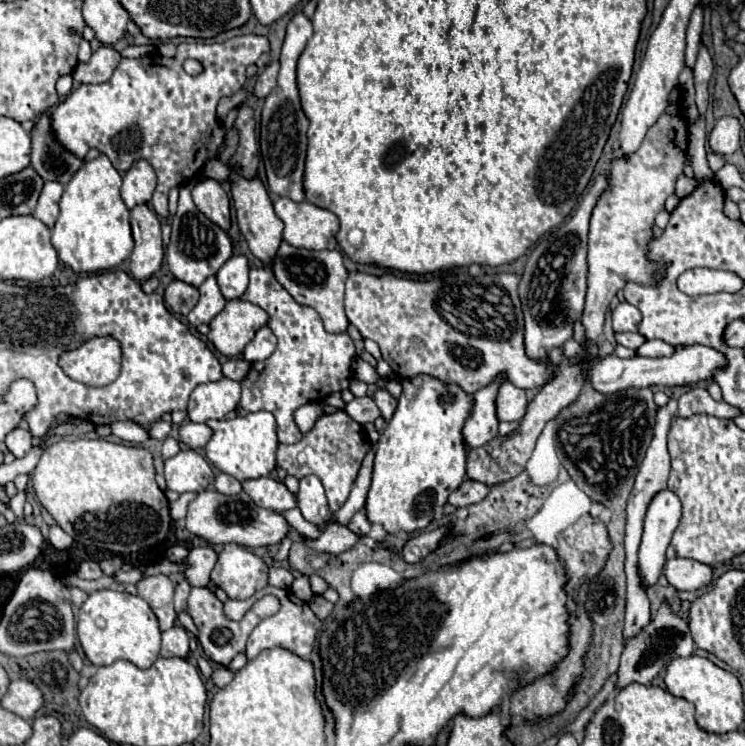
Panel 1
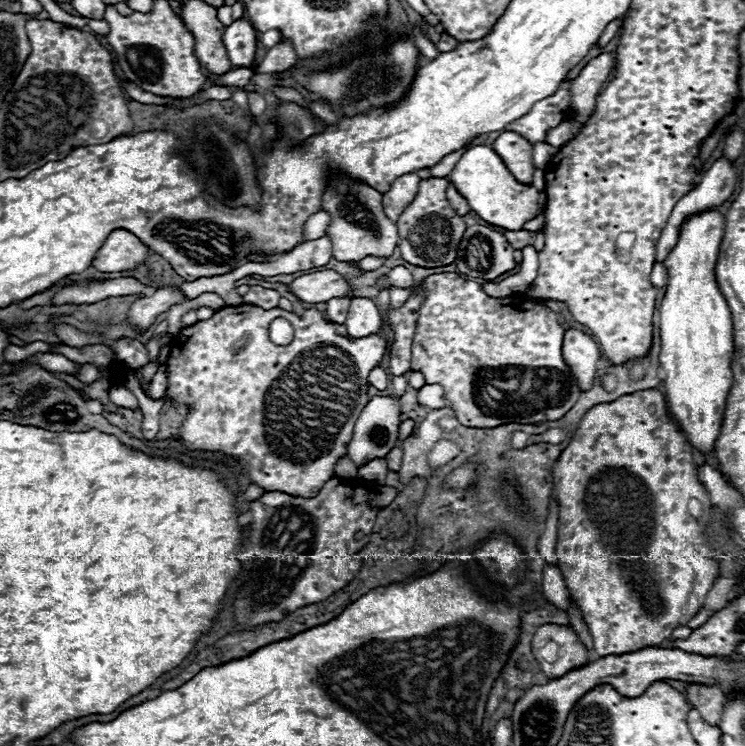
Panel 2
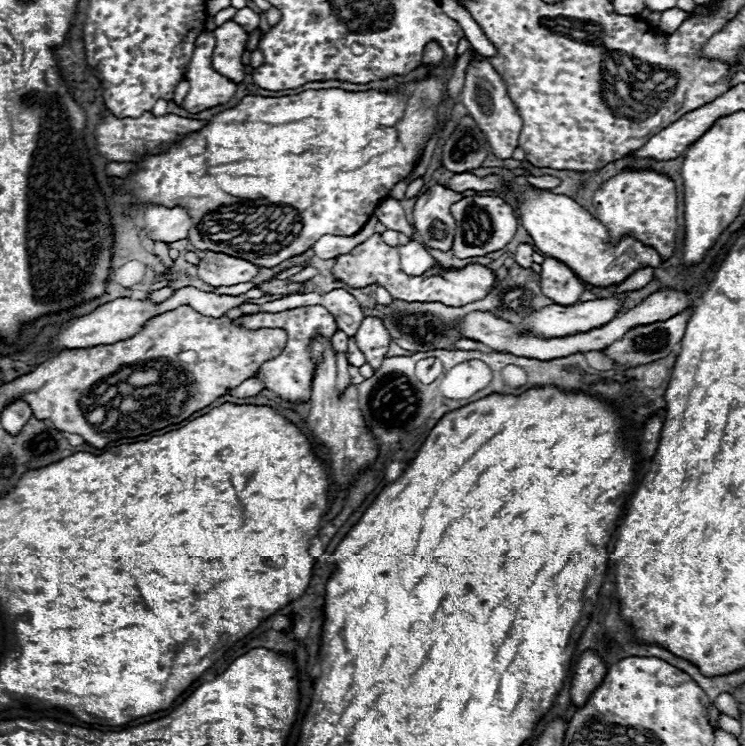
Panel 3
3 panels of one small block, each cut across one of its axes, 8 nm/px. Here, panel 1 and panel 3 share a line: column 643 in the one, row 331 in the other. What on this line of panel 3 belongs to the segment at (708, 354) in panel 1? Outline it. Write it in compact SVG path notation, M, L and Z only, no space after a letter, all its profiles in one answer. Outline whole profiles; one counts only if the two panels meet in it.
M366 316L356 332L356 344L358 348L364 352L366 362L372 368L378 368L388 352L388 344L390 344L390 334L384 328L380 318L374 316Z

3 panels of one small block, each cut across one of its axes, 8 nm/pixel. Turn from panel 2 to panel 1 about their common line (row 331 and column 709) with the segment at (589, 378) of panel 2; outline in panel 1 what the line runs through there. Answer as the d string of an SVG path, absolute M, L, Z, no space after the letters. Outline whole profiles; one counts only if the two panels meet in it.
M670 558L664 564L664 576L676 590L698 590L710 582L712 568L690 558Z

